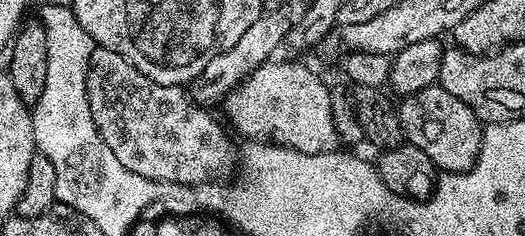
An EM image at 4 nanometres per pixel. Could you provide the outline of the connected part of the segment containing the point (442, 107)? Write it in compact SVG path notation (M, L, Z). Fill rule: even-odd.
M440 84L419 88L419 92L406 94L397 106L397 115L404 141L419 148L438 171L447 174L462 174L470 170L481 151L483 123L463 104L463 100L451 96Z

